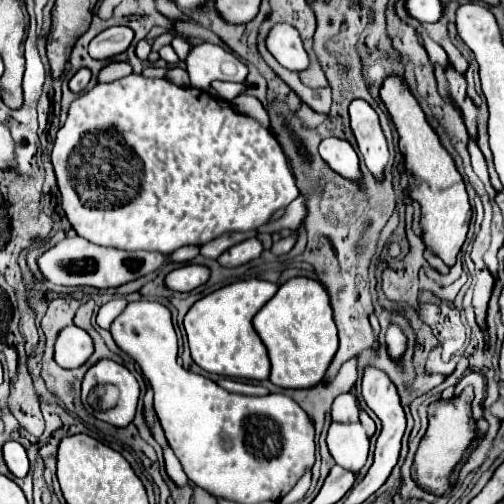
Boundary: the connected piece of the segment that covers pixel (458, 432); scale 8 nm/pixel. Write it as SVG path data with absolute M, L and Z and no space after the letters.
M466 389L460 397L456 397L456 403L452 399L452 401L434 401L428 405L430 425L416 451L414 465L412 465L412 477L418 487L422 487L424 491L428 491L432 495L446 493L446 489L450 487L450 473L462 461L466 449L470 447L470 443L476 437L476 421L472 417L472 409L470 409L472 397L474 397L472 391Z

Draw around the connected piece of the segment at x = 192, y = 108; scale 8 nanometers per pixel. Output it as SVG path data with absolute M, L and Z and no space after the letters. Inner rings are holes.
M128 75L124 79L112 81L112 83L98 83L94 89L88 93L82 93L78 99L72 101L68 109L68 119L60 127L54 149L52 149L52 165L54 173L58 179L58 189L62 191L62 209L74 227L74 231L88 239L90 243L104 245L104 247L116 247L116 249L126 249L126 251L158 251L164 255L174 253L176 249L184 245L204 245L222 233L230 231L252 231L258 229L260 225L268 223L270 215L278 211L278 207L288 207L290 201L298 197L298 187L294 181L294 175L288 167L288 159L280 147L280 143L274 139L274 135L262 127L260 121L238 113L232 103L212 97L210 93L194 87L180 87L174 85L172 81L156 79L156 77L144 77L144 75Z

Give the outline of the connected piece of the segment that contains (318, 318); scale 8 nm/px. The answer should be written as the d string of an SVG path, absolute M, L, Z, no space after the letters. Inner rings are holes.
M294 277L294 279L288 279L284 285L280 285L280 289L266 303L266 307L262 307L256 313L254 329L260 335L262 343L268 349L268 355L270 355L270 363L272 363L270 381L284 389L308 389L308 387L318 385L324 379L334 353L338 351L338 329L336 329L336 323L332 317L330 297L328 297L328 291L324 289L324 285L316 279Z

